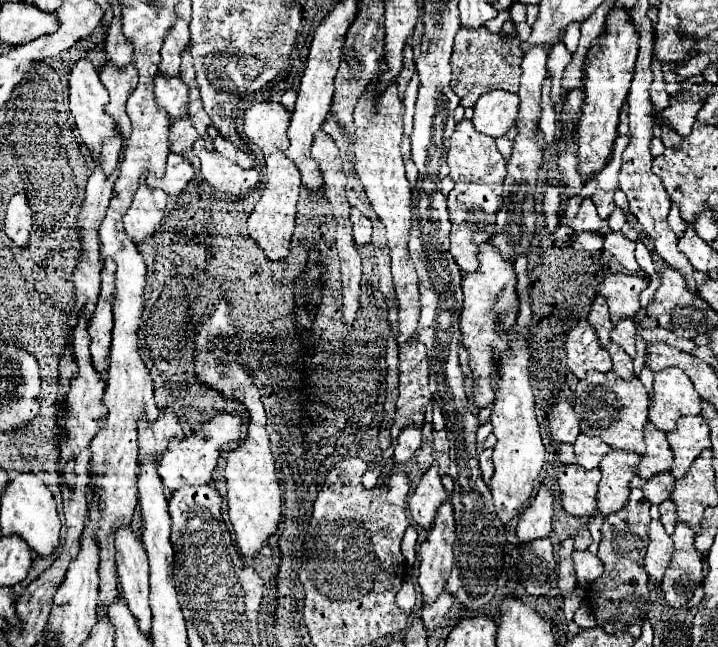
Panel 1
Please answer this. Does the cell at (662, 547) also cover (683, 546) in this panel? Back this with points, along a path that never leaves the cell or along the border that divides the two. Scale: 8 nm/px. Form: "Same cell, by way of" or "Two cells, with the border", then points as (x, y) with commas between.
Two cells, with the border (661, 582), (665, 570), (668, 568), (668, 565), (672, 560), (673, 539), (671, 535)

